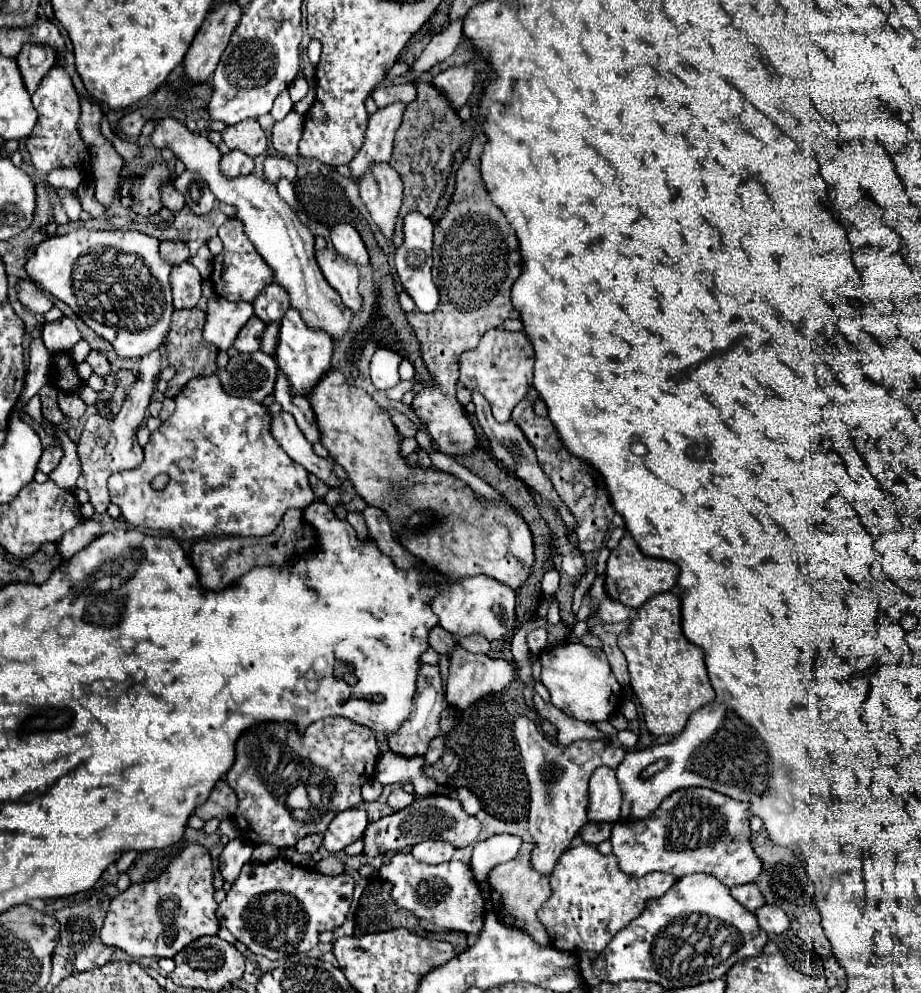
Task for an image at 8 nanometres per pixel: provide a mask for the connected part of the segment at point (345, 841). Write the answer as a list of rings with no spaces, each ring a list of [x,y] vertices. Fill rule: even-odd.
[[[348,809],[342,811],[332,819],[324,833],[324,847],[330,853],[338,853],[346,849],[350,843],[360,839],[364,835],[364,829],[368,825],[366,811],[364,809]]]

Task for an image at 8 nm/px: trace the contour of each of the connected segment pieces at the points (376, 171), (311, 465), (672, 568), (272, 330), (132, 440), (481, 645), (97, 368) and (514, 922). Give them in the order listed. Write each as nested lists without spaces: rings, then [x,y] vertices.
[[[372,163],[372,167],[356,181],[360,199],[384,237],[394,235],[396,215],[402,205],[402,179],[388,163]]]
[[[272,415],[272,435],[280,443],[280,447],[296,461],[300,463],[306,471],[314,473],[318,479],[326,481],[330,487],[337,487],[343,492],[350,492],[351,483],[342,481],[337,476],[332,475],[332,465],[334,461],[322,459],[312,451],[312,443],[306,441],[302,431],[298,429],[296,421],[292,415]]]
[[[626,533],[618,547],[612,549],[610,557],[608,557],[608,569],[606,569],[606,579],[604,579],[604,587],[606,593],[612,601],[624,603],[626,607],[638,609],[644,605],[646,599],[658,595],[658,593],[666,593],[670,591],[678,581],[678,565],[666,559],[654,559],[654,557],[646,557],[636,541],[632,539],[630,533]]]
[[[270,323],[264,331],[264,339],[262,339],[262,347],[260,351],[274,355],[276,353],[276,343],[278,343],[278,333],[280,333],[280,325],[278,323]]]
[[[152,351],[144,357],[140,357],[140,371],[136,383],[130,387],[122,409],[118,415],[112,419],[104,419],[98,413],[90,415],[88,421],[84,423],[82,435],[78,439],[78,457],[82,463],[82,473],[78,477],[78,487],[86,489],[90,493],[90,503],[94,505],[96,513],[106,513],[106,507],[110,505],[106,481],[112,473],[124,471],[124,469],[134,469],[142,463],[142,447],[136,441],[136,429],[144,421],[144,411],[150,403],[150,395],[154,391],[154,383],[158,379],[158,373],[162,369],[162,351]]]
[[[471,635],[470,637],[461,638],[459,639],[459,643],[472,653],[487,654],[491,647],[491,644],[481,635]]]
[[[92,351],[92,353],[88,355],[88,363],[92,365],[94,373],[98,373],[98,375],[102,375],[102,377],[108,377],[108,375],[112,373],[112,365],[108,365],[106,357],[100,355],[98,351]]]
[[[522,843],[518,855],[512,861],[502,863],[502,865],[498,865],[490,871],[490,875],[488,875],[488,883],[490,883],[490,889],[492,889],[490,895],[492,895],[494,913],[504,925],[526,931],[534,939],[534,943],[538,943],[538,945],[550,945],[548,933],[544,931],[544,925],[536,917],[538,909],[542,907],[542,903],[552,893],[550,883],[548,883],[550,877],[548,875],[538,875],[532,869],[532,865],[530,865],[530,851],[532,849],[534,849],[534,843]]]

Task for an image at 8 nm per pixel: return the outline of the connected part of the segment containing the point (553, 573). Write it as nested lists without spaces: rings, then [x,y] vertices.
[[[550,569],[542,579],[542,591],[544,593],[554,593],[558,589],[558,583],[560,583],[560,573],[556,569]]]

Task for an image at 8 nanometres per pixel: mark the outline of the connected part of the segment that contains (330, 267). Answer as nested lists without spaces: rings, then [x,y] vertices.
[[[330,249],[316,251],[314,255],[324,279],[340,293],[342,303],[350,311],[358,311],[362,307],[362,299],[358,295],[358,267],[344,257],[334,255]]]

